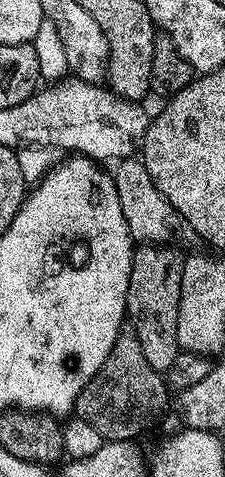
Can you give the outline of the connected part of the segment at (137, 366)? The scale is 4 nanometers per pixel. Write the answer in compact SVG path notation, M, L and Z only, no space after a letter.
M127 325L119 332L105 365L101 365L89 385L81 389L75 402L74 414L81 421L89 421L89 425L93 425L97 433L101 433L104 441L135 441L146 427L153 426L162 417L163 410L167 407L167 395L169 396L169 388L166 378L157 369L153 369L153 365L149 365L149 360L141 350L141 341L137 341L135 330Z

